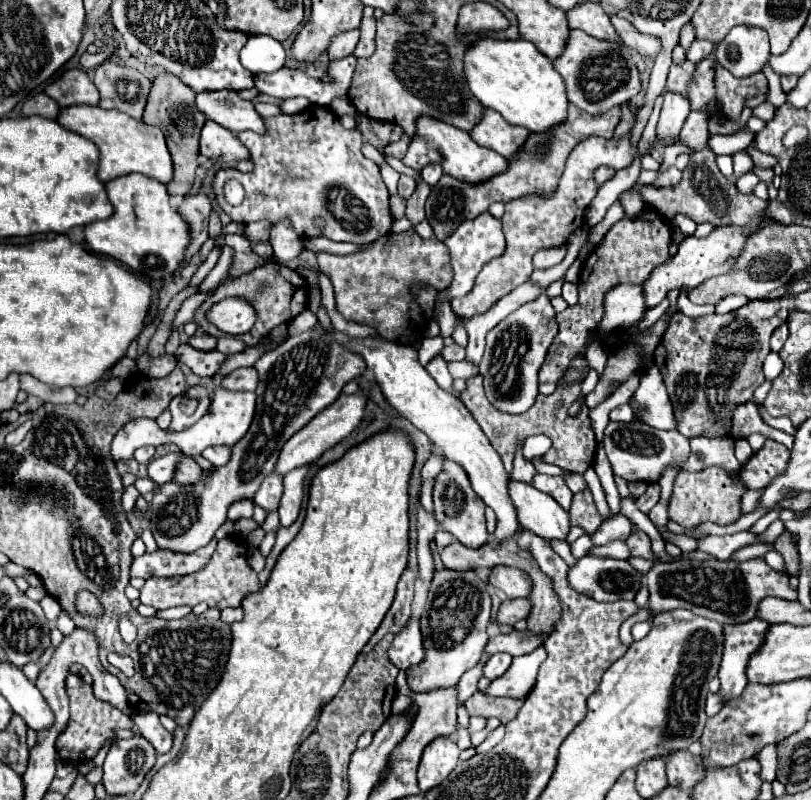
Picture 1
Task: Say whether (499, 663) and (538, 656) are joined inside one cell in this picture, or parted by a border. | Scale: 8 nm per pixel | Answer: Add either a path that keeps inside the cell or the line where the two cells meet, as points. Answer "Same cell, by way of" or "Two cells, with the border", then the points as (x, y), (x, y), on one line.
Two cells, with the border (491, 681), (497, 680), (498, 678), (500, 678), (500, 676), (504, 675), (504, 672), (506, 672), (506, 670), (510, 668), (513, 657)

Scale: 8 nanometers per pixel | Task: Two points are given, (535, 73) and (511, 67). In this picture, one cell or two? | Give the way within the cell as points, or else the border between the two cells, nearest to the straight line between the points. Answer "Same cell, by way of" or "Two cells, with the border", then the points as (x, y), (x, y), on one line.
Same cell, by way of (533, 72)

